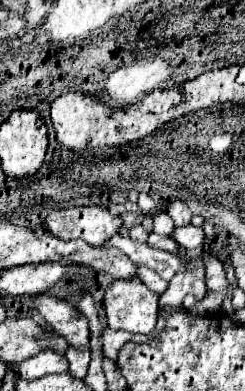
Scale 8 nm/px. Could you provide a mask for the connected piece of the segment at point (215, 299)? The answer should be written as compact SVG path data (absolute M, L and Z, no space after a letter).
M203 253L203 261L205 261L205 285L207 285L207 293L203 299L199 299L189 311L193 315L211 315L217 313L221 309L221 303L227 297L229 291L229 281L225 277L225 269L223 263L213 257L211 253Z

